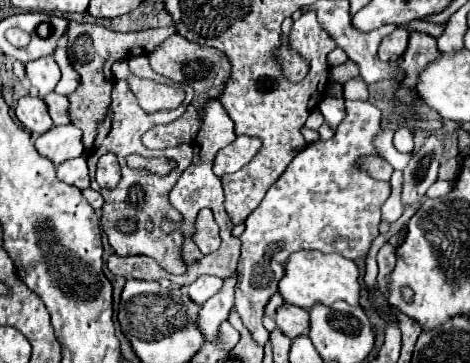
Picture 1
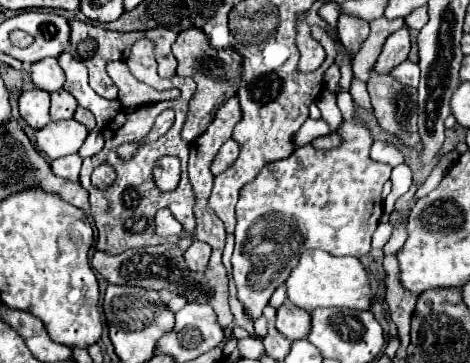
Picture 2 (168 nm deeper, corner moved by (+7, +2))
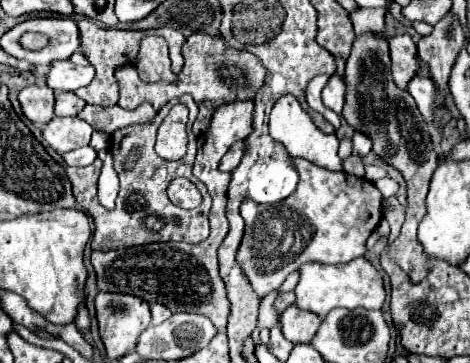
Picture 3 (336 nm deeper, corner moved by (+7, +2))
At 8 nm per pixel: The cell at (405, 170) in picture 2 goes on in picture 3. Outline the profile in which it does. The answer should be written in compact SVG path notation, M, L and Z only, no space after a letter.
M390 177L378 179L374 185L380 189L380 193L384 193L384 199L386 199L386 197L390 197L390 195L394 195L394 193L398 191L398 183L396 183L396 181L392 181Z

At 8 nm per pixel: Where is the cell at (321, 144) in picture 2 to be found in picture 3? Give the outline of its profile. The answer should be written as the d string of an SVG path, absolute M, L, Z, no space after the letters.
M350 155L348 158L343 160L342 166L346 172L352 173L358 177L364 177L365 175L365 169L362 160L354 155Z

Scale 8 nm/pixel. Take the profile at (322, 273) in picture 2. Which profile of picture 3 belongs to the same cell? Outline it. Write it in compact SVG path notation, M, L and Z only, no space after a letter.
M358 257L344 265L324 265L324 263L308 263L300 267L300 283L296 285L296 305L304 311L316 313L320 319L328 315L330 309L346 307L346 309L380 309L384 305L386 291L380 271L364 257Z

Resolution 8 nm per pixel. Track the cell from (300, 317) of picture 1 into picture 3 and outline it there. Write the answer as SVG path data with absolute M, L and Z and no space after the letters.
M290 305L280 317L282 333L292 343L310 343L320 327L320 317Z

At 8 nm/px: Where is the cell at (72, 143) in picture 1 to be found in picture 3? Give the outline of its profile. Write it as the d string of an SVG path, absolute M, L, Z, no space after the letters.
M54 117L44 127L44 139L56 153L66 153L90 143L92 127L80 117Z

